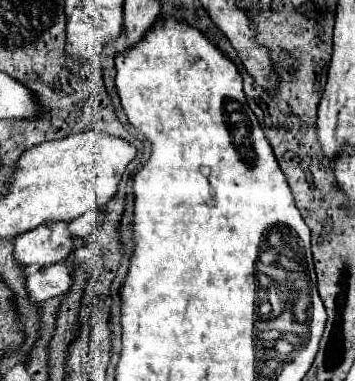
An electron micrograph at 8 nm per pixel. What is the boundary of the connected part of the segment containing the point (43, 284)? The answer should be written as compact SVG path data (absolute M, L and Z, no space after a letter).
M65 263L31 269L25 275L25 289L31 303L43 303L51 297L59 297L71 285L71 269Z

